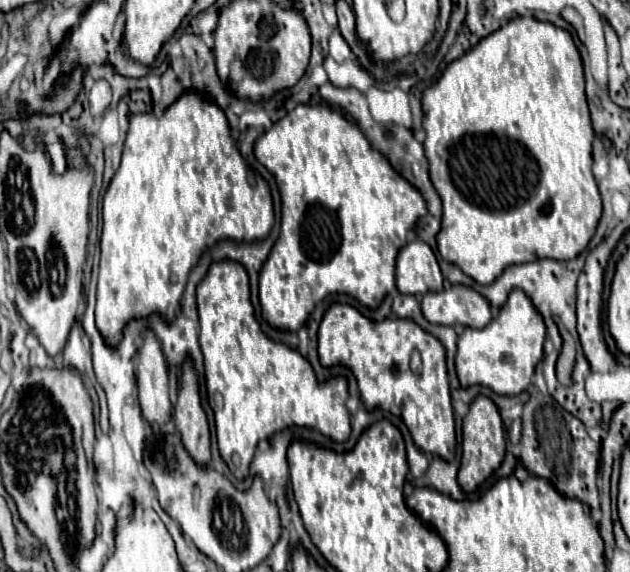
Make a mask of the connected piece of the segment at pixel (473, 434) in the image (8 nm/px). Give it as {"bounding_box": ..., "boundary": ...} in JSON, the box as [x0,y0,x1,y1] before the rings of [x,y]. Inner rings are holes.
{"bounding_box":[459,395,505,493],"boundary":[[[479,395],[471,405],[469,413],[463,419],[463,459],[459,467],[459,487],[465,493],[475,491],[495,469],[499,469],[503,457],[505,457],[505,433],[503,433],[503,421],[495,407],[495,403],[489,397]]]}

